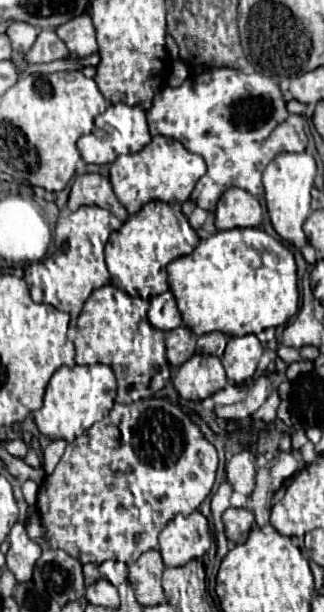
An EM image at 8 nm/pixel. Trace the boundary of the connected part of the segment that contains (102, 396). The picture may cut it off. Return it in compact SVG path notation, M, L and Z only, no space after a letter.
M93 364L93 366L61 366L53 378L49 380L49 386L43 396L43 406L33 412L35 424L39 432L51 440L63 438L67 442L73 442L81 432L91 428L97 420L105 418L105 412L113 408L117 396L117 382L115 374L105 364Z

